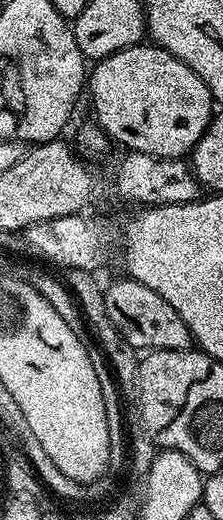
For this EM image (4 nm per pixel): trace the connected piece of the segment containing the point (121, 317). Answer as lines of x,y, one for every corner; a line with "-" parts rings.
130,278
122,279
113,281
111,285
108,283
103,289
103,297
109,322
113,322
113,326
129,342
129,346
153,352
190,349
193,344
191,331
189,326
185,326
181,314
177,314
177,310
173,310
173,306
169,306
169,302
161,298
161,294
149,290
149,286

